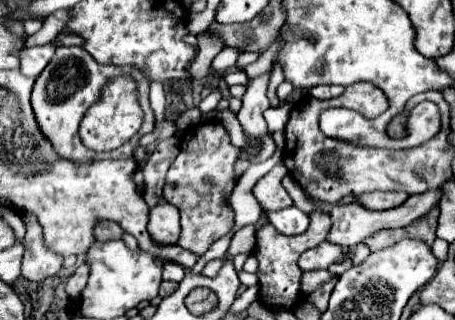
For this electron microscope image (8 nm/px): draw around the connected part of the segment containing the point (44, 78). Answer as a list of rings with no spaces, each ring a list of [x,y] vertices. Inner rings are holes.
[[[58,46],[56,48],[56,54],[52,56],[52,62],[36,78],[36,84],[34,84],[34,90],[32,90],[32,108],[36,112],[36,120],[40,124],[42,134],[50,138],[50,142],[54,144],[60,158],[74,160],[74,162],[92,162],[92,160],[102,160],[102,158],[132,158],[132,152],[138,146],[140,136],[154,130],[154,114],[152,114],[150,102],[148,102],[148,80],[142,76],[142,72],[138,72],[136,68],[128,68],[128,66],[120,68],[120,66],[98,64],[80,46]],[[128,74],[130,74],[130,78],[134,78],[136,86],[140,88],[140,108],[144,110],[144,120],[142,120],[140,130],[124,146],[120,146],[112,152],[88,150],[82,144],[80,134],[78,134],[78,126],[82,122],[82,116],[86,114],[86,110],[96,100],[100,100],[100,90],[106,86],[106,82],[110,82],[116,76],[128,76]]]

